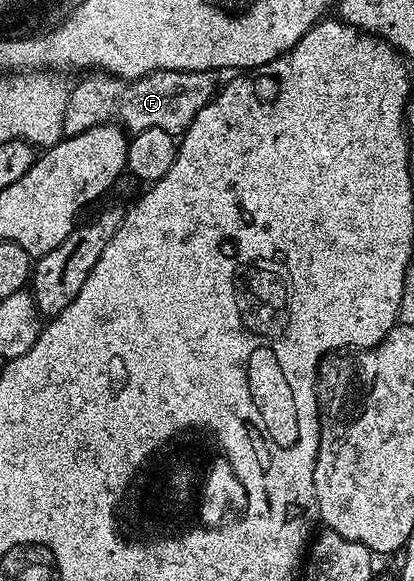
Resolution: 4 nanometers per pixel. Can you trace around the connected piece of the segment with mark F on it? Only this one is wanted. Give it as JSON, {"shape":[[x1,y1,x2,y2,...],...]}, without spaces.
{"shape":[[158,69,155,73,138,77,136,81,125,81,102,71,91,71,84,77,87,77,84,81,72,84,67,94,64,137,81,135,83,131,108,123,118,123,132,134,149,127,161,127,161,131,182,135,189,123,193,123,197,111,211,102,221,85,220,74,215,71]]}

